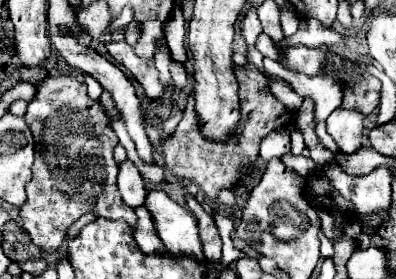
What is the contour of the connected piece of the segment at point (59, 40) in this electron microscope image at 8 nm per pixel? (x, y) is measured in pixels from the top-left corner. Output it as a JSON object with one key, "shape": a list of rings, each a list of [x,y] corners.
{"shape":[[[50,28],[50,40],[52,40],[54,48],[58,50],[58,54],[60,54],[72,68],[80,68],[82,72],[94,76],[94,78],[102,84],[102,88],[112,94],[112,98],[114,98],[116,104],[118,104],[120,116],[122,116],[122,120],[124,120],[124,124],[126,124],[126,128],[128,128],[128,134],[132,136],[132,140],[134,140],[134,144],[136,144],[138,156],[140,156],[144,162],[152,164],[152,144],[150,144],[150,140],[148,140],[148,136],[146,136],[146,130],[144,130],[144,118],[142,118],[142,114],[140,114],[140,102],[138,102],[136,92],[134,92],[134,86],[132,86],[132,82],[126,78],[126,74],[124,74],[118,66],[114,66],[112,62],[108,62],[104,56],[100,56],[96,50],[92,50],[90,46],[82,46],[74,36],[64,34],[60,28]]]}

